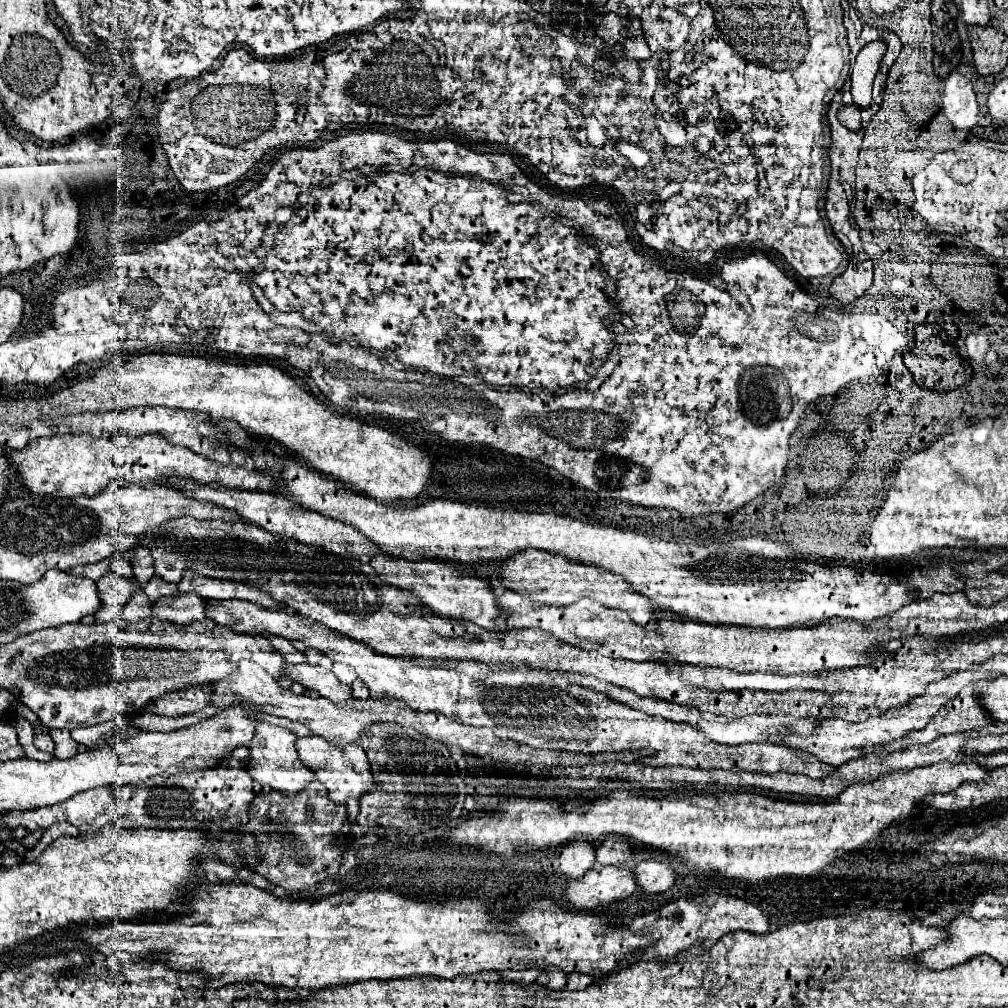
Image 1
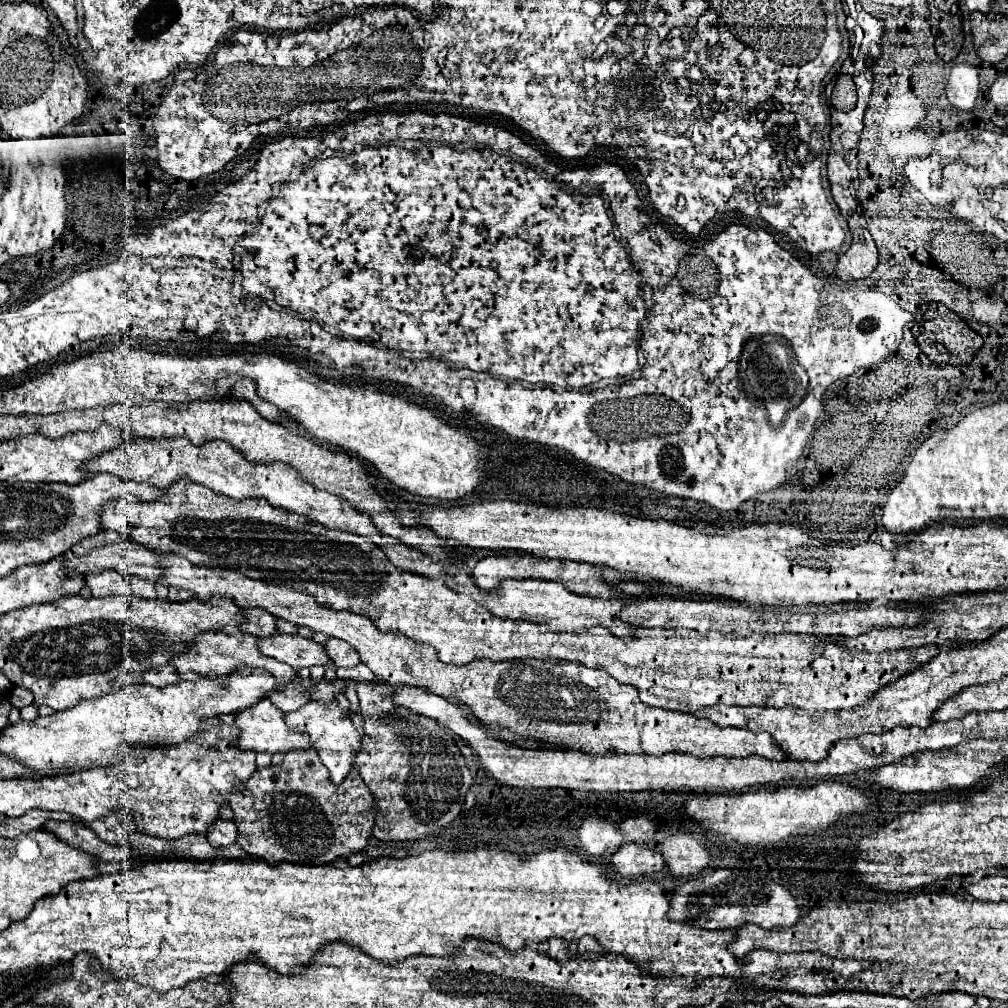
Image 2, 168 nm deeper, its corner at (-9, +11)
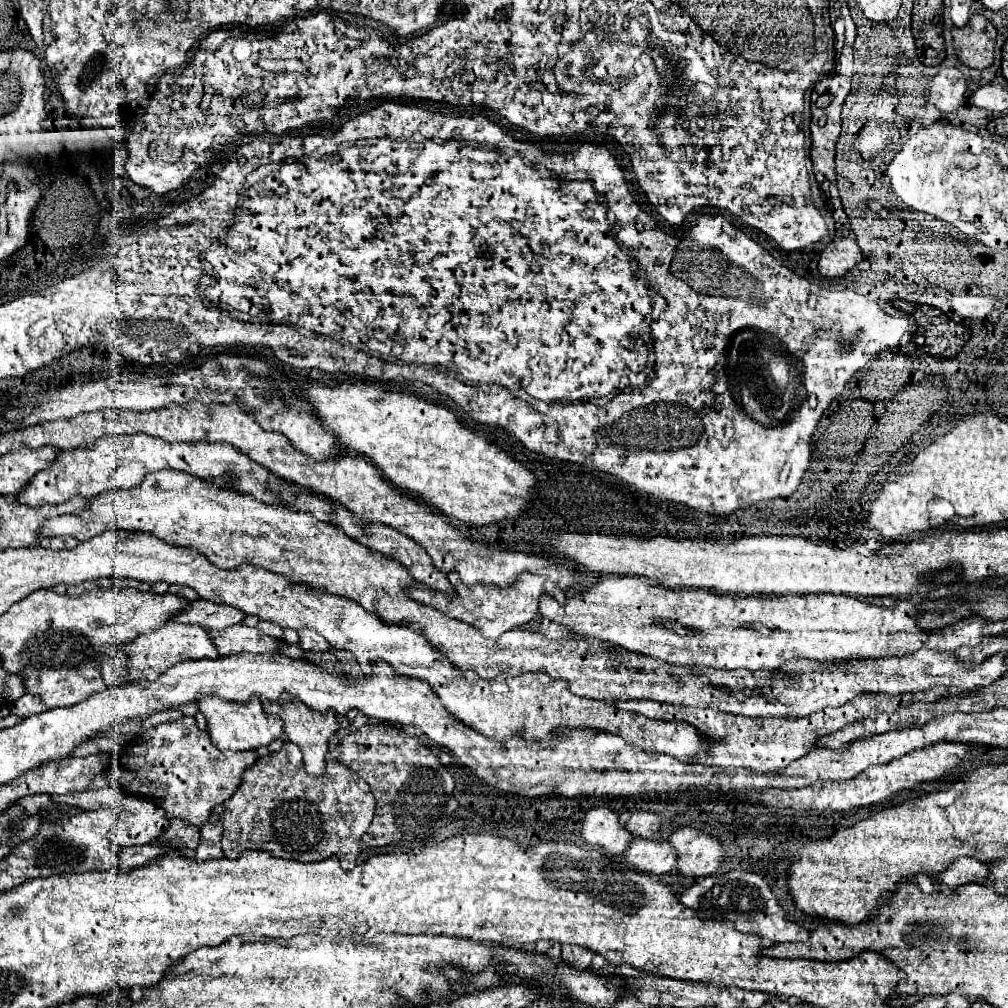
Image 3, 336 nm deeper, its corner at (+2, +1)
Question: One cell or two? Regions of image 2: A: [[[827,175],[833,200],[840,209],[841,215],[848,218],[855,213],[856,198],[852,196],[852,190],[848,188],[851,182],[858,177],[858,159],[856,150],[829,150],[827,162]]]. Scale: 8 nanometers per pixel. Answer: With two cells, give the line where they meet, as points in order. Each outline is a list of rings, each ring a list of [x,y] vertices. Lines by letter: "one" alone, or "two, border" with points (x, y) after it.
A: one

